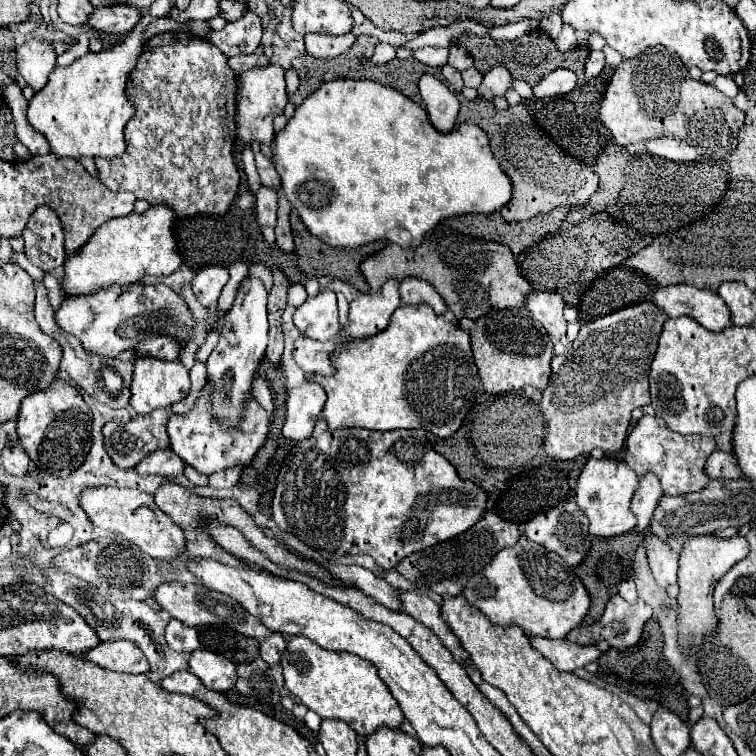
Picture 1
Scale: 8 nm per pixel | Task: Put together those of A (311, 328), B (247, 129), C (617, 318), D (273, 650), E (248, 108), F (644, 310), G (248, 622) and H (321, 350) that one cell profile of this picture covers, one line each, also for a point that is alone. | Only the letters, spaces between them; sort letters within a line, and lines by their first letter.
A
B E
C F
D
G
H

